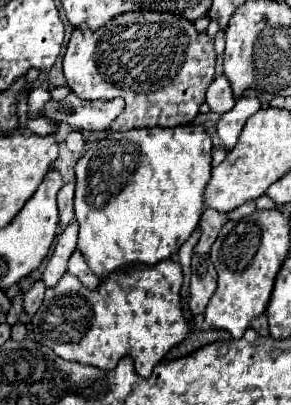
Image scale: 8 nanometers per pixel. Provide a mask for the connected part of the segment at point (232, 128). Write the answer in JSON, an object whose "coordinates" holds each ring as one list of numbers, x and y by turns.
{"coordinates":[[245,94,243,98,237,100,237,104,229,112,225,112,219,118,217,134,219,134,219,138,221,138,221,142,227,150,231,150,235,146,247,118,251,114,255,114,259,108,261,108,261,102,257,100,257,96,255,94]]}

